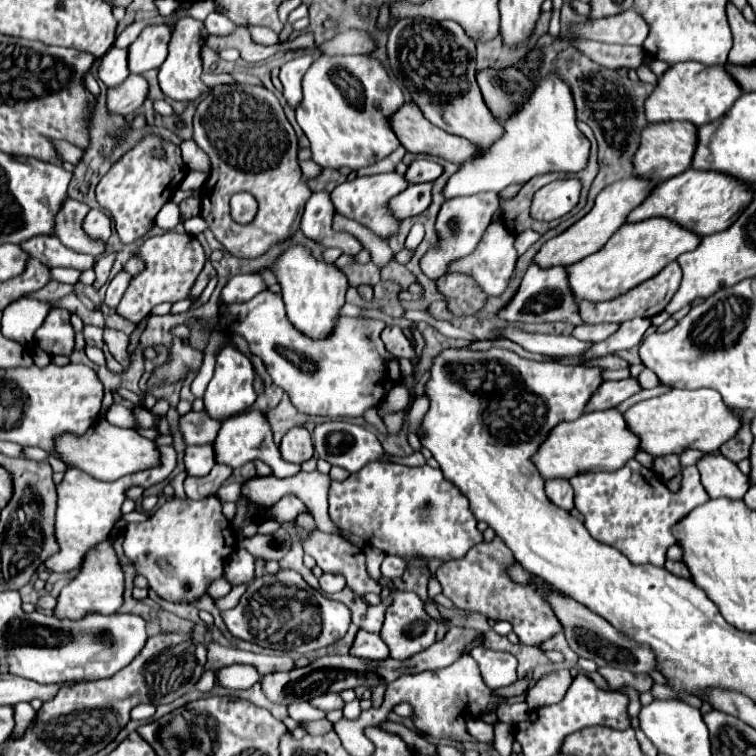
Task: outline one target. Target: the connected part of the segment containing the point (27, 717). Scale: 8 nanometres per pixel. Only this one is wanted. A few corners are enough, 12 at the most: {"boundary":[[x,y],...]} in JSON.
{"boundary":[[29,703],[15,705],[15,729],[11,739],[25,735],[35,719]]}

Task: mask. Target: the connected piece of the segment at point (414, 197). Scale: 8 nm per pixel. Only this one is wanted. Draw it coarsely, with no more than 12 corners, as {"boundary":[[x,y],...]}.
{"boundary":[[431,183],[409,185],[387,207],[399,221],[425,211]]}

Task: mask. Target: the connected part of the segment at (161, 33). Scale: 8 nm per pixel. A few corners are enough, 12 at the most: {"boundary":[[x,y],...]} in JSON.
{"boundary":[[147,25],[129,45],[129,71],[145,73],[167,57],[171,27]]}

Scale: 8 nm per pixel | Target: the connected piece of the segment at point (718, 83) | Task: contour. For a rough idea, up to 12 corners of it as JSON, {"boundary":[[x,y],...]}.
{"boundary":[[677,63],[645,101],[645,117],[723,117],[741,89],[723,65]]}

